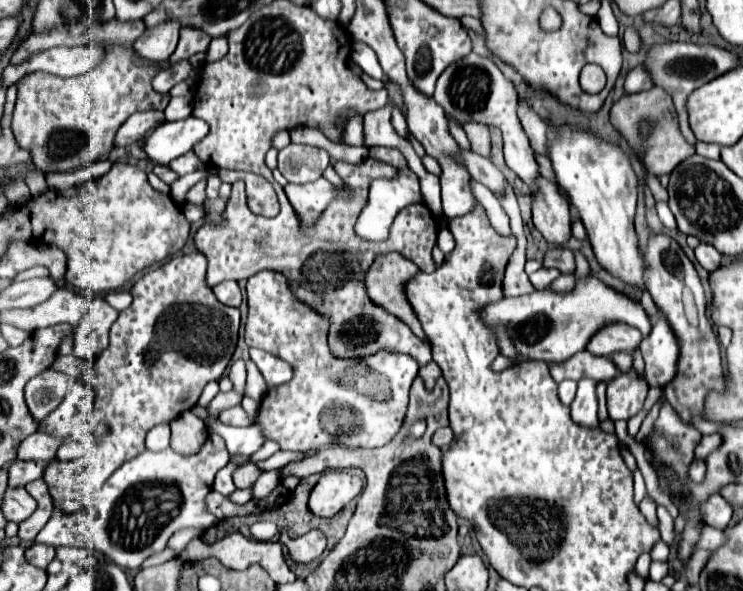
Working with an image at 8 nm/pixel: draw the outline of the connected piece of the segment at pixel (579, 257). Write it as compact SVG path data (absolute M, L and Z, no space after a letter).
M575 252L575 262L577 262L577 270L575 270L575 278L577 278L577 282L579 282L579 280L587 278L587 274L589 274L589 264L587 264L585 256L583 256L583 254L579 254L579 252Z

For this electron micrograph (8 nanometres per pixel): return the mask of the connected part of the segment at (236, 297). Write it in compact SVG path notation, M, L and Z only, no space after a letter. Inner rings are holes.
M223 282L223 284L217 284L213 288L213 294L227 306L235 306L239 308L241 304L241 288L237 282Z

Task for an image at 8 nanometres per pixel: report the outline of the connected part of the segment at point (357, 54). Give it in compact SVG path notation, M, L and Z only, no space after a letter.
M353 42L351 58L353 58L355 64L361 66L371 78L377 78L377 80L383 78L383 70L381 70L381 66L379 66L377 54L375 54L375 50L373 50L371 46L361 44L361 42Z

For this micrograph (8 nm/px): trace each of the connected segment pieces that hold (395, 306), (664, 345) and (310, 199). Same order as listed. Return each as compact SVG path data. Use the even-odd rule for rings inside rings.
M387 252L387 254L379 254L375 258L375 262L371 264L371 268L365 274L365 288L367 288L367 296L379 304L381 308L387 308L389 314L395 314L399 320L403 320L411 332L419 338L425 340L425 334L421 330L421 324L413 312L413 308L409 306L403 290L403 284L417 274L417 266L407 260L405 256L401 256L399 252Z
M659 318L647 340L641 342L641 352L645 360L645 378L649 386L663 386L675 376L679 344L665 318Z
M315 180L309 184L287 184L285 188L289 202L305 226L315 224L327 204L339 196L339 192L325 180Z

